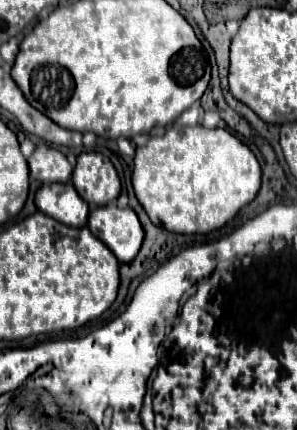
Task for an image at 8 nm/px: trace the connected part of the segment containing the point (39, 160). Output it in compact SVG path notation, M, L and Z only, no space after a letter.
M37 146L35 152L27 158L29 172L35 180L49 184L49 182L69 182L73 166L67 162L67 158L49 146Z

